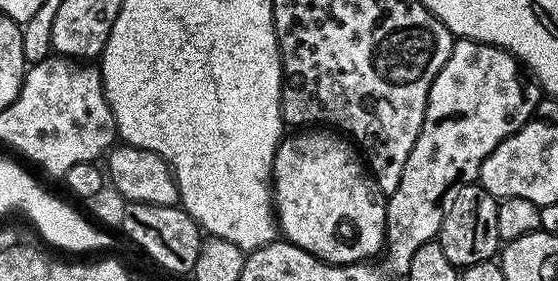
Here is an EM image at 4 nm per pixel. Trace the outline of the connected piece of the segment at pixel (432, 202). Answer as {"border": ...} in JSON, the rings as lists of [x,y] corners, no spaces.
{"border":[[[456,38],[453,41],[452,54],[438,72],[428,93],[422,132],[418,132],[418,140],[410,152],[410,160],[406,160],[406,168],[402,168],[402,180],[395,192],[386,198],[389,223],[404,222],[405,228],[412,230],[412,250],[422,248],[422,244],[433,241],[439,235],[444,211],[452,195],[460,187],[471,186],[479,179],[486,156],[490,156],[490,152],[494,152],[502,140],[529,122],[535,115],[541,97],[539,85],[526,77],[521,63],[507,50],[469,38]]]}

